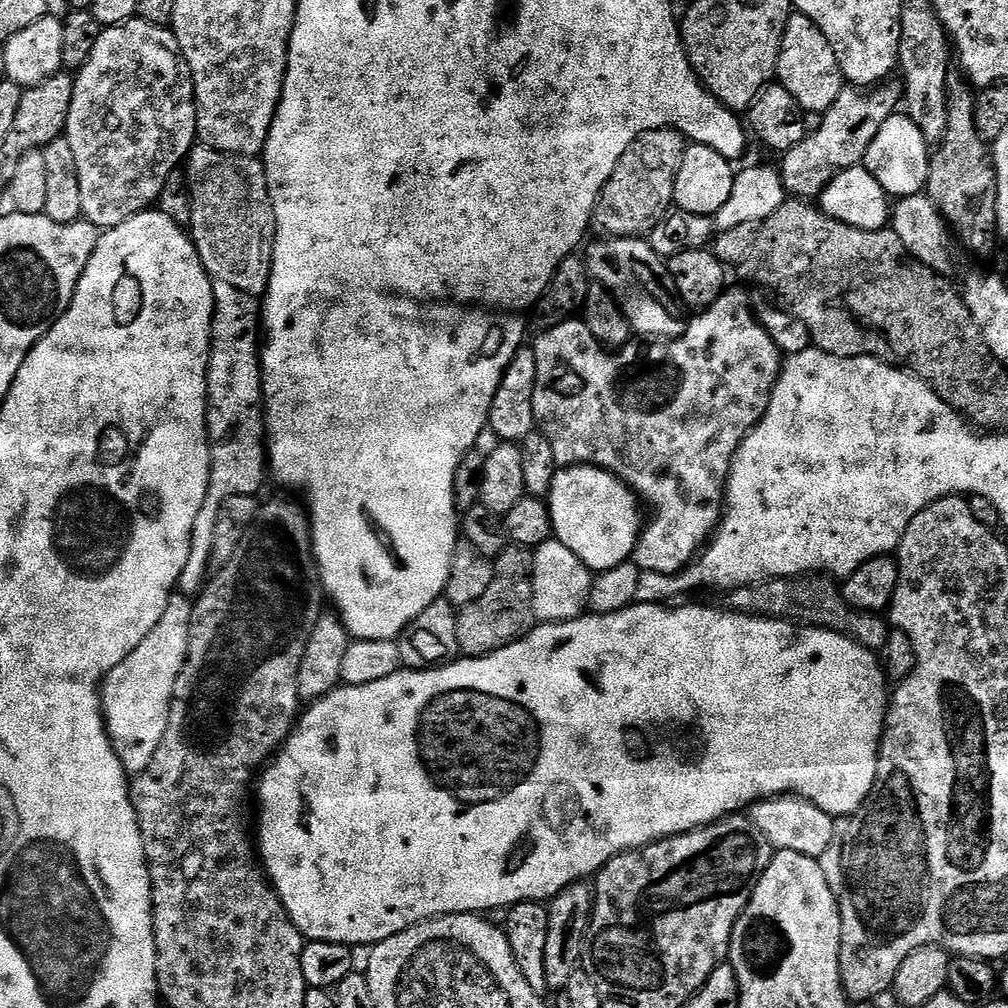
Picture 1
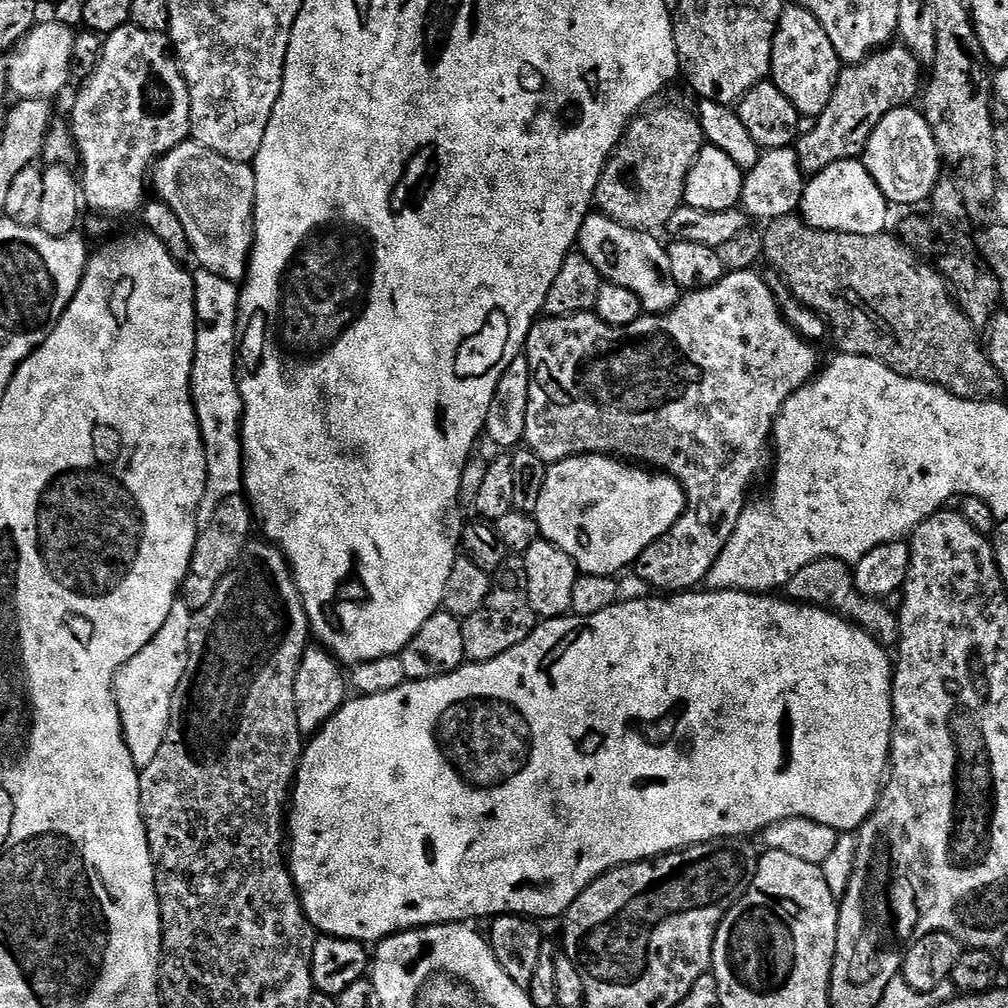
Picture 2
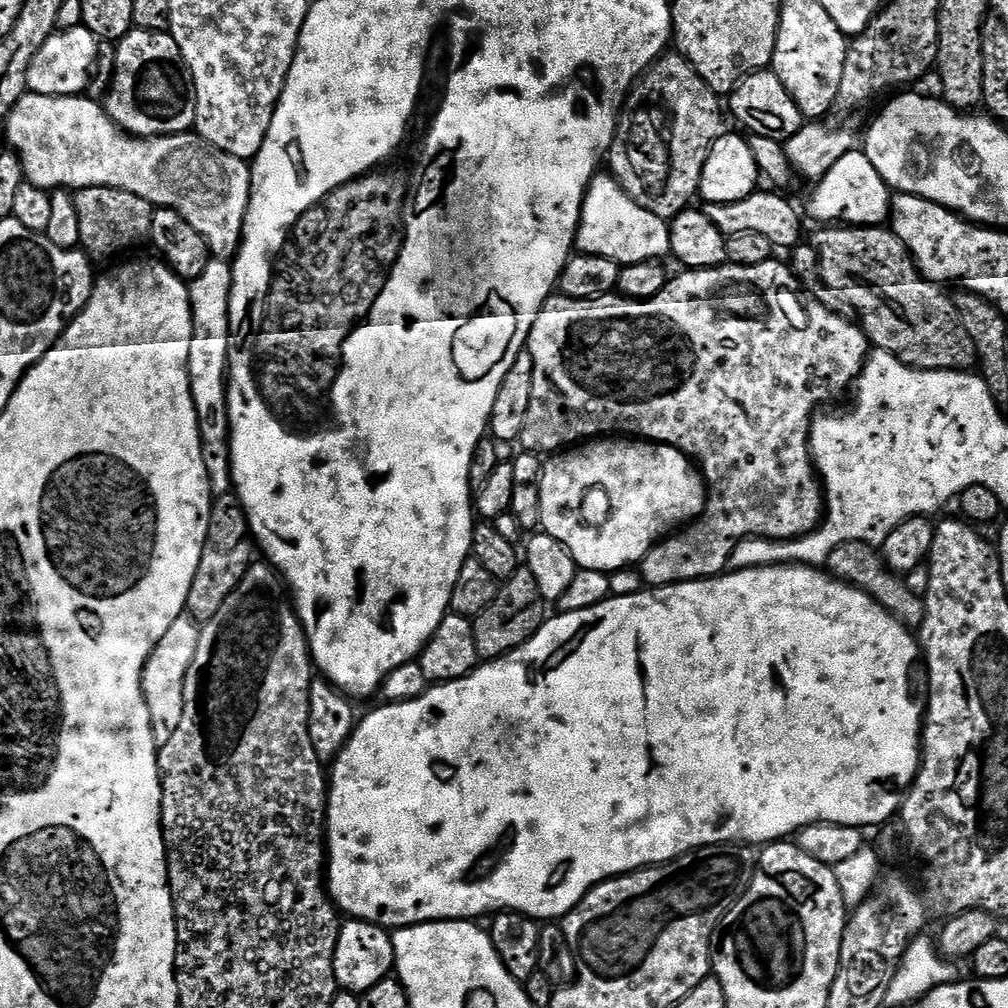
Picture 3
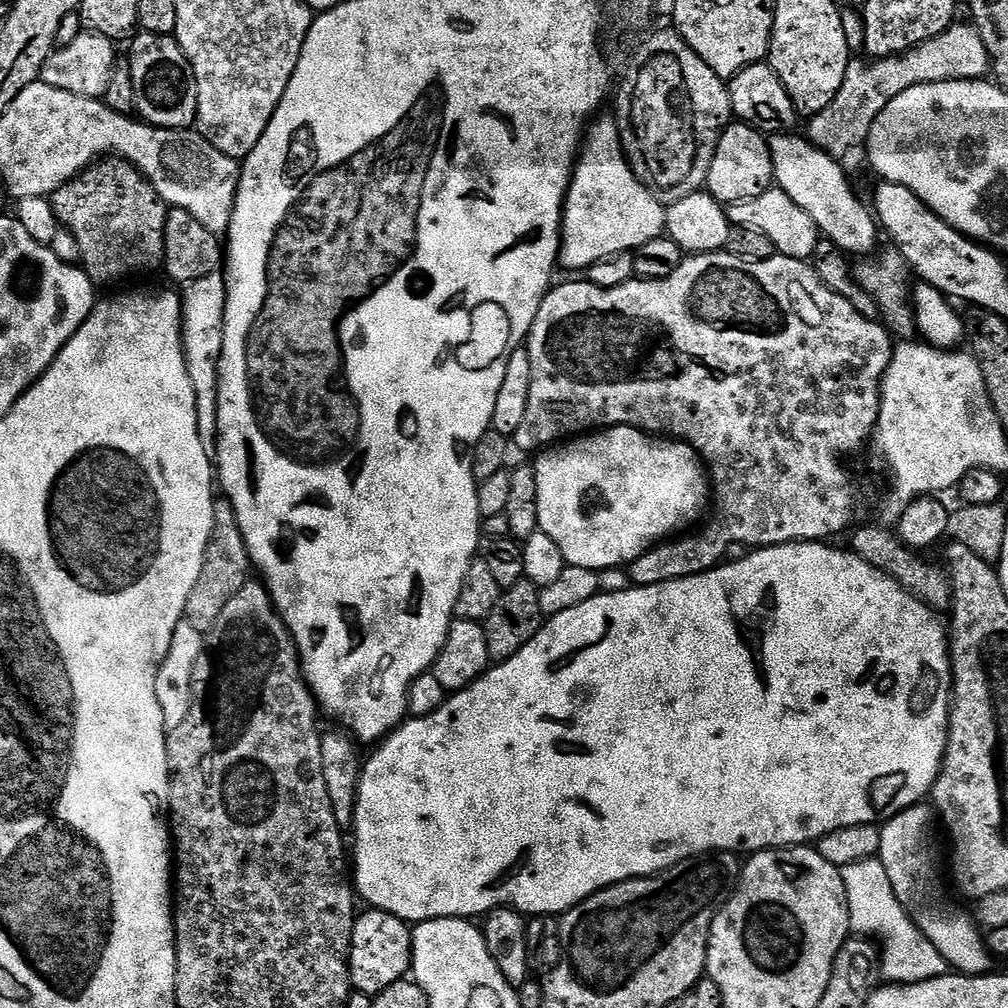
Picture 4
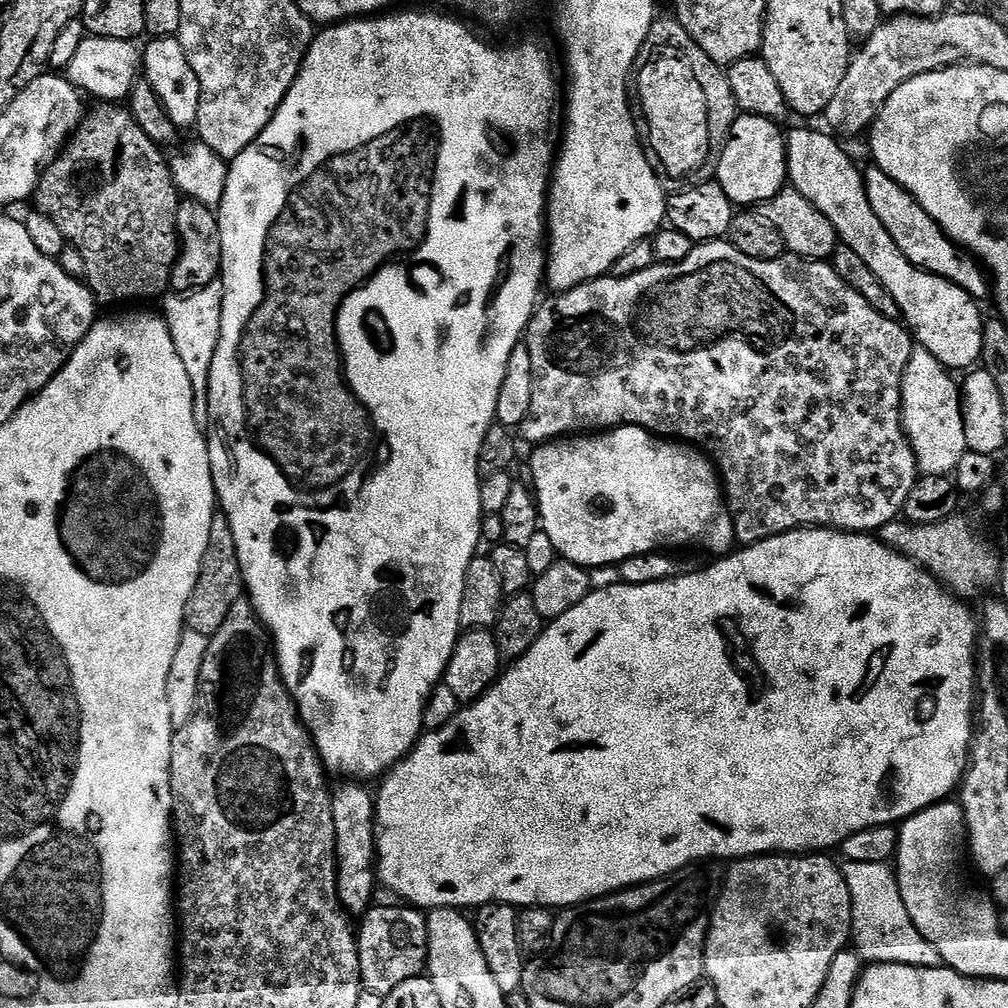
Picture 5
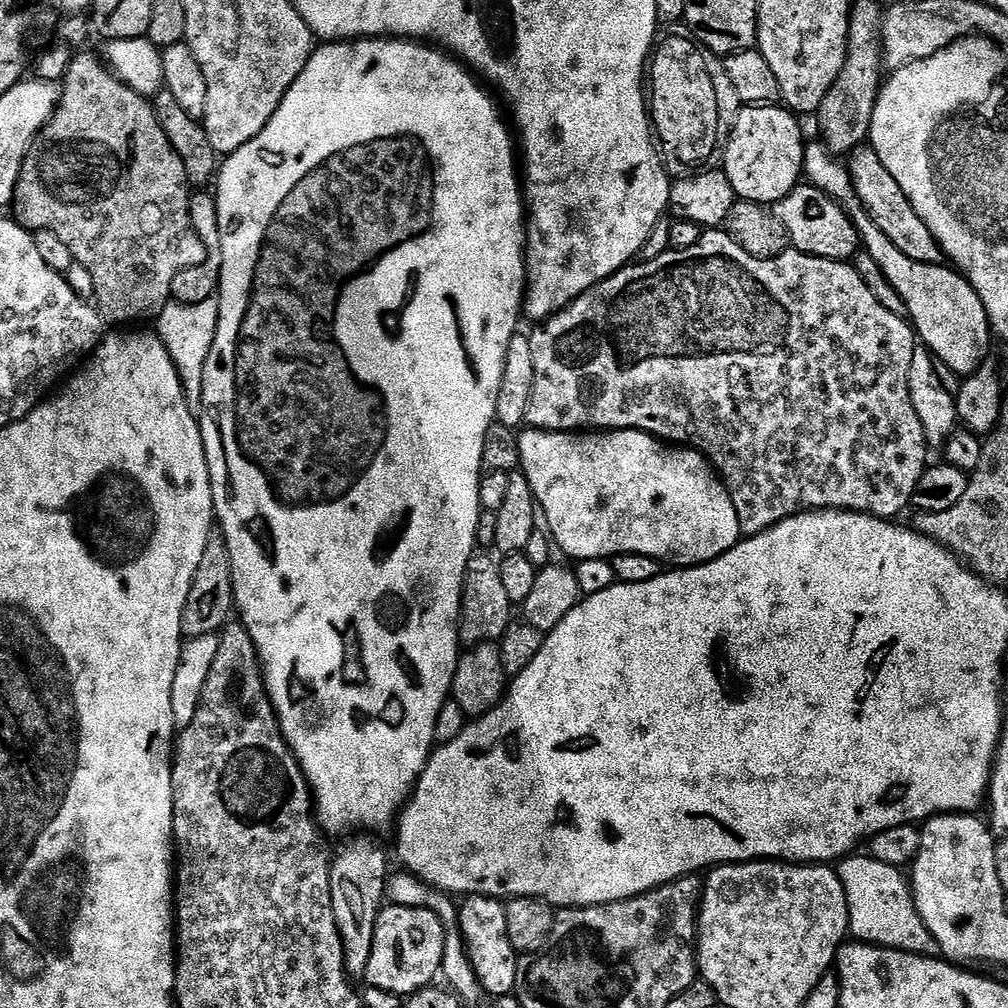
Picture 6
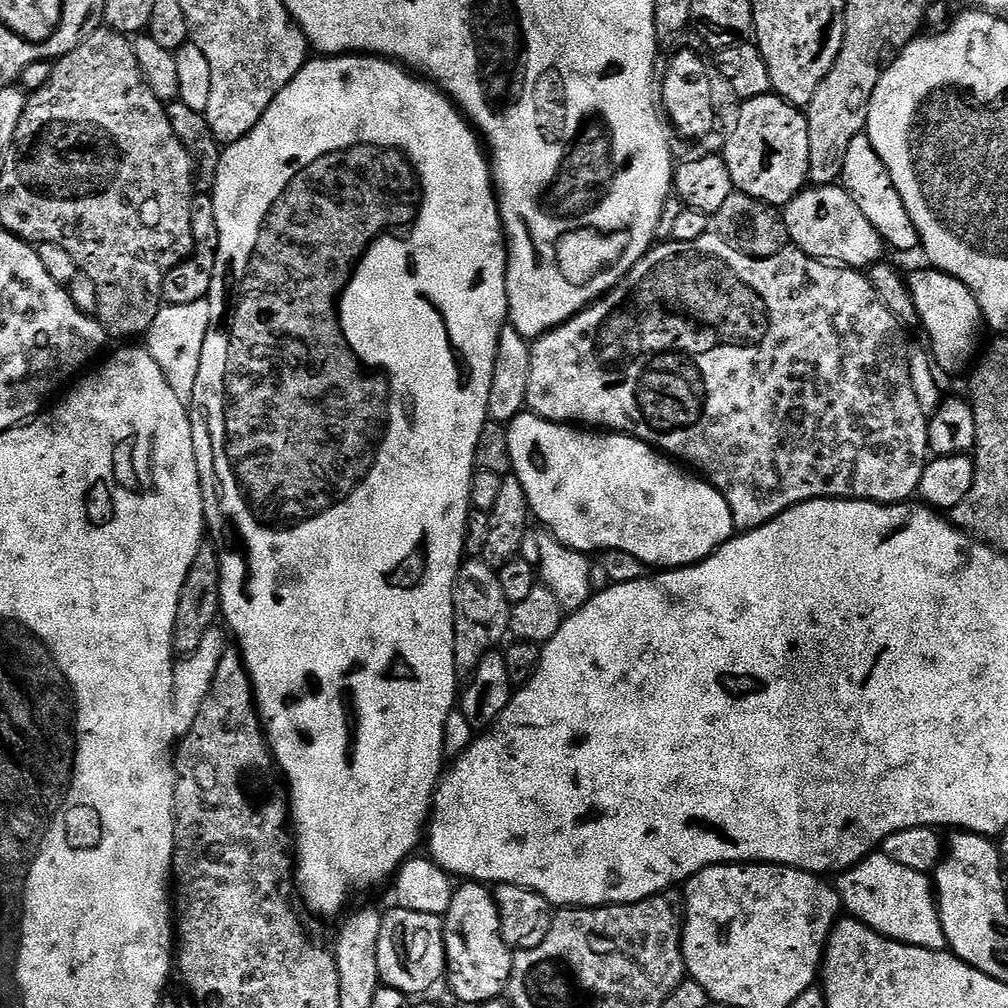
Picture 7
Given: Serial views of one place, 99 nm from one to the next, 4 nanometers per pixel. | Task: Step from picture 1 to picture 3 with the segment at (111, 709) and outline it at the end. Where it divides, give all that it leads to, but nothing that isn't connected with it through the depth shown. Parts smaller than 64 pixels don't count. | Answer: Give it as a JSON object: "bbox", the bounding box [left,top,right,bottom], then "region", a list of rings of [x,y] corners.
{"bbox":[142,614,201,745],"region":[[[187,614],[179,616],[174,622],[174,626],[170,626],[170,630],[166,630],[162,642],[158,642],[158,646],[152,651],[144,667],[142,690],[146,698],[146,706],[150,710],[152,729],[157,745],[170,742],[170,734],[174,734],[174,730],[178,730],[178,722],[182,722],[184,683],[186,674],[194,662],[194,654],[198,654],[200,630],[201,625],[191,616]]]}

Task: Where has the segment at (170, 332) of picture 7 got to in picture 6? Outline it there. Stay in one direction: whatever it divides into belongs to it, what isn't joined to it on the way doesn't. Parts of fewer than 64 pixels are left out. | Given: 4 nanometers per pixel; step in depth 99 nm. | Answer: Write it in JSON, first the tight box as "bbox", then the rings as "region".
{"bbox":[158,298,220,413],"region":[[[213,298],[197,304],[177,304],[169,302],[158,317],[158,335],[166,346],[170,358],[180,375],[184,387],[184,397],[194,413],[201,411],[204,399],[202,398],[202,382],[206,370],[206,358],[210,358],[210,346],[214,346],[214,334],[218,330],[220,317],[219,299]]]}

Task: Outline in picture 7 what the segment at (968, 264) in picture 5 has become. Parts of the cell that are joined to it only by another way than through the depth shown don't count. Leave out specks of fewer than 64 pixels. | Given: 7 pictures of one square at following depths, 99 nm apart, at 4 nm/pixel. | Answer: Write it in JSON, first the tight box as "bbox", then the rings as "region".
{"bbox":[842,134,921,252],"region":[[[866,134],[856,136],[854,142],[850,142],[850,146],[846,150],[842,186],[854,198],[854,202],[858,202],[858,210],[862,210],[862,214],[866,214],[870,226],[874,226],[874,230],[878,230],[878,234],[884,239],[885,245],[889,249],[897,248],[900,252],[912,252],[915,248],[917,251],[921,247],[920,234],[898,194],[882,158],[878,158],[878,150],[874,150],[874,146]]]}

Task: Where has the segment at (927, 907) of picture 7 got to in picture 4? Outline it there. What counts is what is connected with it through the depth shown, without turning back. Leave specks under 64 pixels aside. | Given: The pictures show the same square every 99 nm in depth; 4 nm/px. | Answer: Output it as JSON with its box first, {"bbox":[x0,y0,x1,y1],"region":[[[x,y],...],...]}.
{"bbox":[840,858,950,984],"region":[[[879,858],[854,862],[850,866],[840,869],[842,886],[846,886],[846,902],[848,903],[848,927],[857,937],[867,938],[875,942],[880,950],[880,974],[885,983],[913,984],[930,978],[949,975],[950,969],[946,958],[938,954],[938,946],[922,934],[910,915],[898,902],[898,894],[894,894],[894,886],[890,886],[890,877],[886,874],[886,866],[882,866]]]}

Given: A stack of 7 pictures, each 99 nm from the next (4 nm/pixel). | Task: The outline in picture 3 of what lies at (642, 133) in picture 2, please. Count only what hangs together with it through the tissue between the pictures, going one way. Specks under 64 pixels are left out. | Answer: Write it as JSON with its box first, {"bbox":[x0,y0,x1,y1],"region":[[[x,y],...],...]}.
{"bbox":[620,54,726,221],"region":[[[679,54],[661,56],[655,64],[649,66],[644,77],[646,84],[634,86],[632,91],[628,93],[627,100],[631,104],[642,104],[644,98],[658,98],[656,94],[662,92],[666,96],[666,100],[670,102],[670,106],[674,106],[674,114],[676,114],[674,168],[678,174],[674,174],[672,182],[668,182],[668,184],[664,178],[664,184],[658,192],[654,192],[654,190],[648,192],[648,190],[638,188],[634,184],[634,180],[624,180],[620,185],[622,190],[626,190],[626,194],[630,194],[630,198],[634,198],[634,202],[638,202],[638,206],[658,214],[663,220],[671,221],[673,216],[685,211],[691,205],[688,203],[692,199],[694,201],[697,199],[702,170],[706,166],[706,158],[710,158],[710,150],[716,139],[724,135],[726,131],[724,116],[720,113],[722,100],[718,93],[710,90],[710,86],[706,86],[706,82],[702,82],[698,70],[694,70],[691,62]]]}

